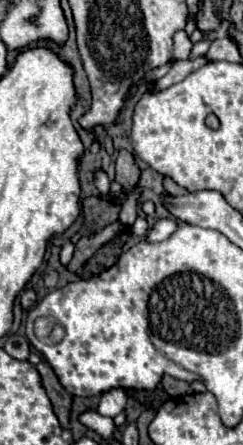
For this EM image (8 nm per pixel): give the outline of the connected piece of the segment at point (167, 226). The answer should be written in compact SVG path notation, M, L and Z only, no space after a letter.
M160 219L160 221L148 231L146 239L148 239L150 243L164 241L166 237L170 237L170 235L176 231L176 227L178 227L178 223L176 223L174 219Z

